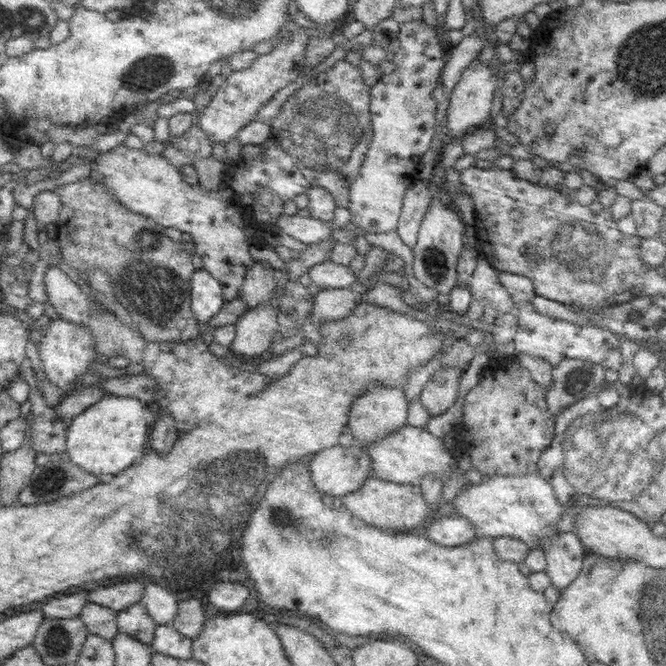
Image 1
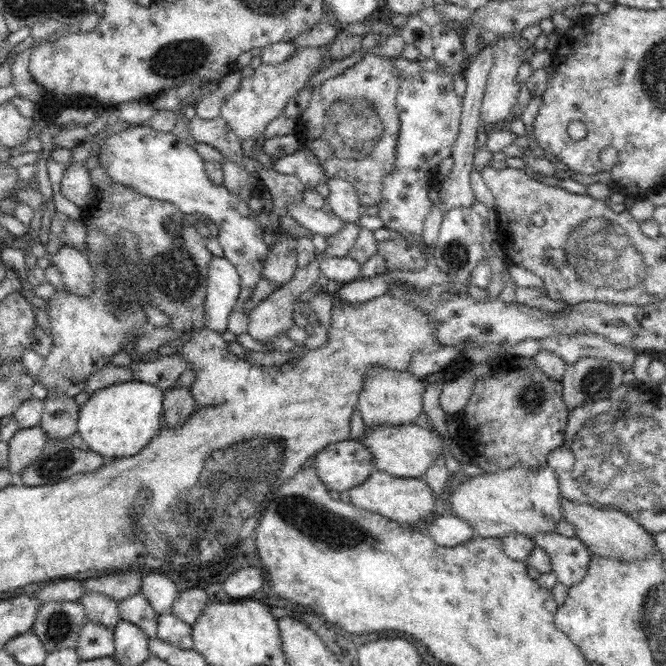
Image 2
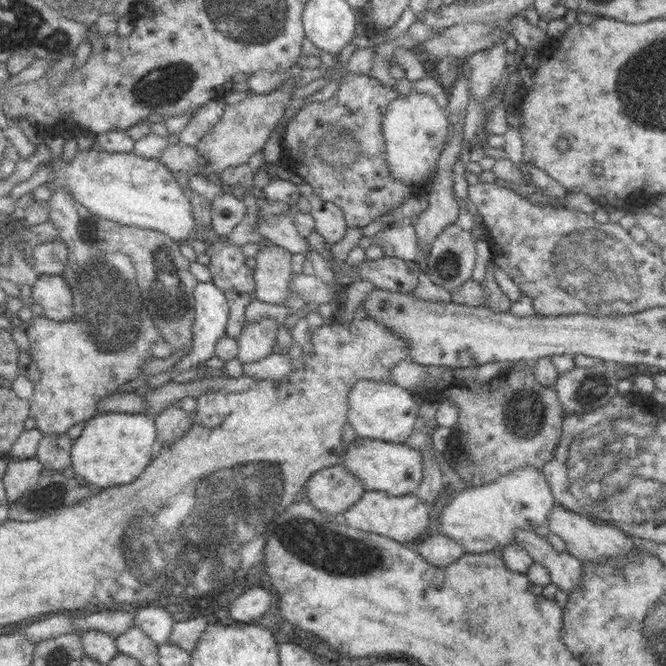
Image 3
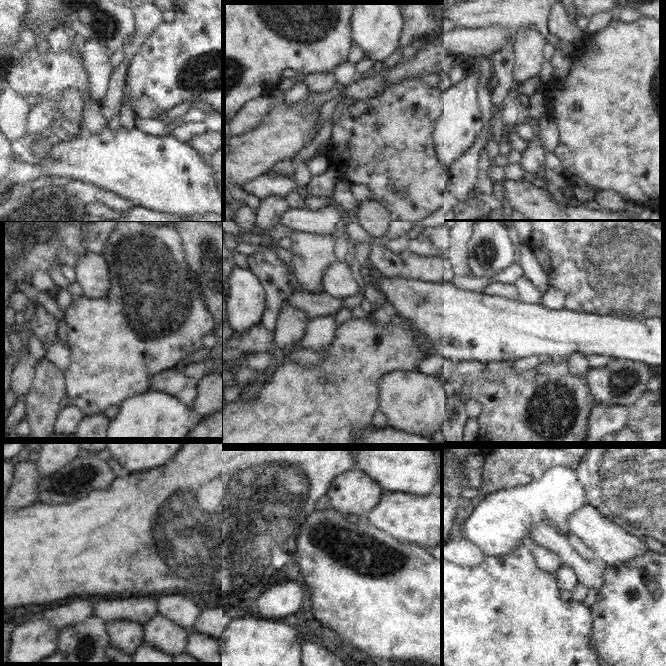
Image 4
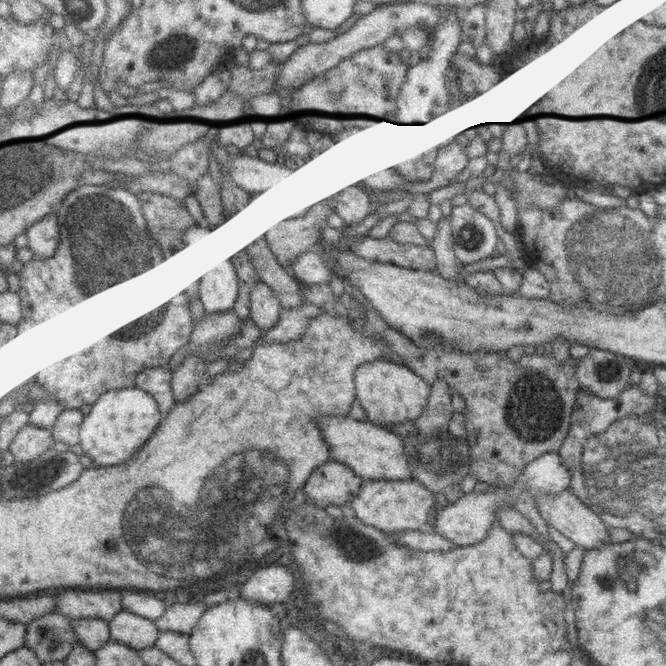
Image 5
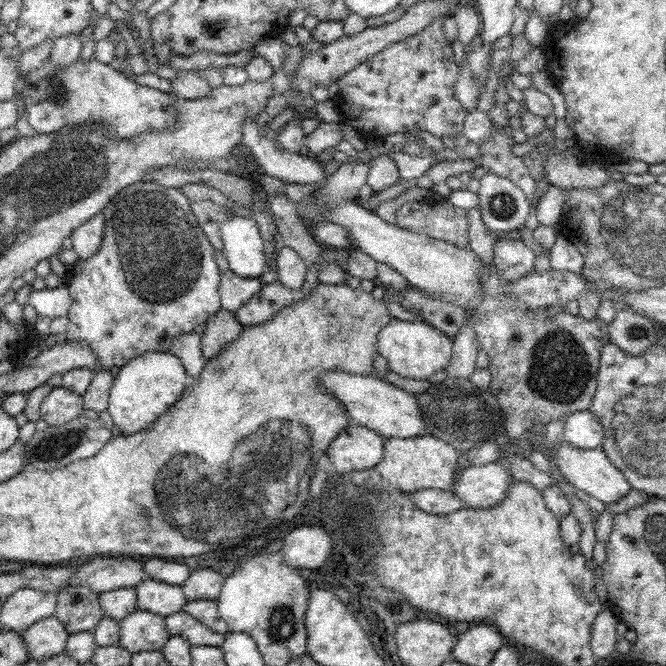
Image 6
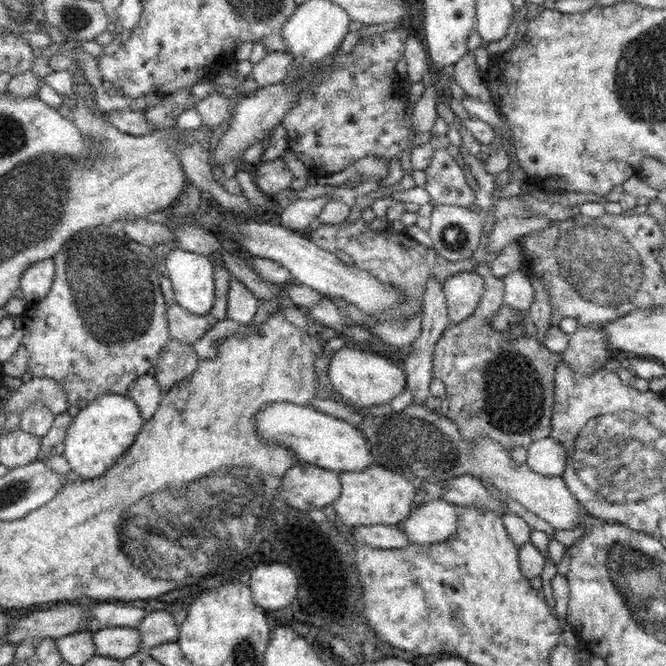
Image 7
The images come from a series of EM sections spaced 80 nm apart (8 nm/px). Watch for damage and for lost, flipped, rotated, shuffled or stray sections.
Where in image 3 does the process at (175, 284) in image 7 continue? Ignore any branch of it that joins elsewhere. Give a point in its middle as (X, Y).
(211, 309)

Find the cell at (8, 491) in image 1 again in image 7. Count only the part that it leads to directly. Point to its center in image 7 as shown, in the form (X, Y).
(15, 448)

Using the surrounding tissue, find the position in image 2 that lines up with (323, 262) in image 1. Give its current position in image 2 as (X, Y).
(344, 256)

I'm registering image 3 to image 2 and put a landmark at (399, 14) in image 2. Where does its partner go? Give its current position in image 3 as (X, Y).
(380, 35)

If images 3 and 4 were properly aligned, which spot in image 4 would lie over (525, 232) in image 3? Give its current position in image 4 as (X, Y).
(560, 229)

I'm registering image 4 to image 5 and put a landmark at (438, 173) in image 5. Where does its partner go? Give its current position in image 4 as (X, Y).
(451, 181)

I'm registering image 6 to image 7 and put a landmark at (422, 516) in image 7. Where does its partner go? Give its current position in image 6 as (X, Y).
(463, 483)

